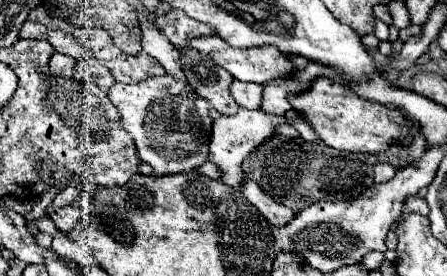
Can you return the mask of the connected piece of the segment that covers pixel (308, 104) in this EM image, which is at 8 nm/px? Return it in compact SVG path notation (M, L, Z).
M317 77L309 91L289 95L289 103L307 117L315 133L333 149L351 153L383 153L389 145L403 141L409 135L409 121L397 107L361 99L341 81L333 83L325 77Z

